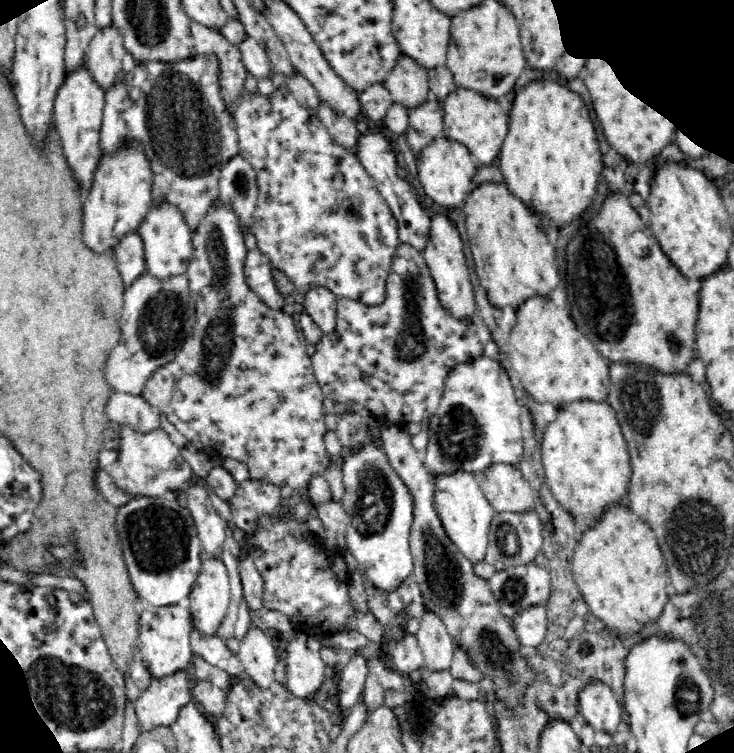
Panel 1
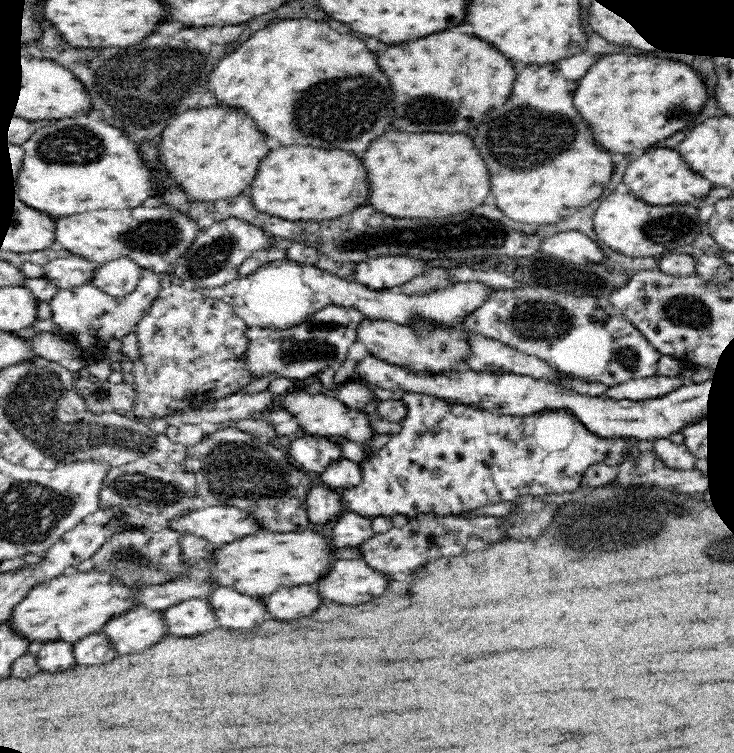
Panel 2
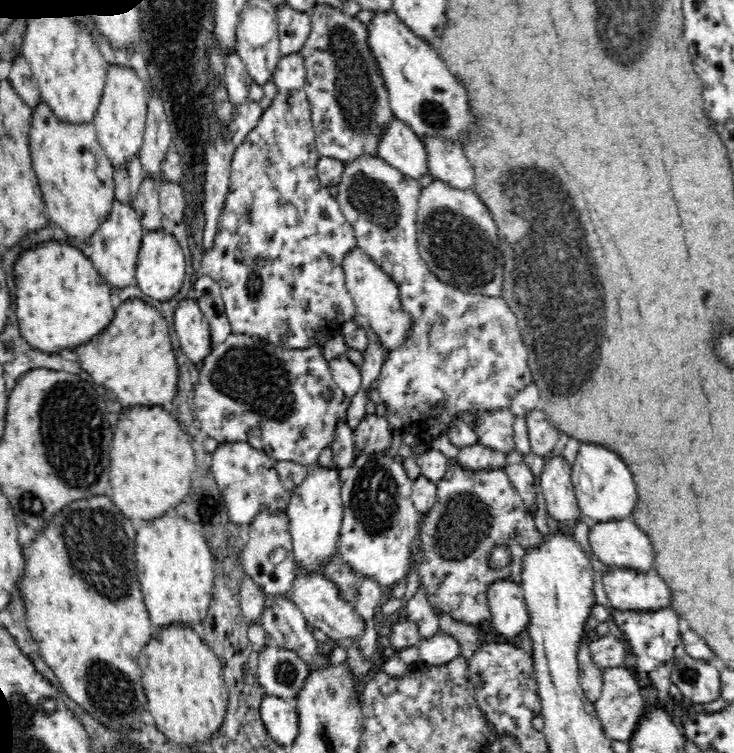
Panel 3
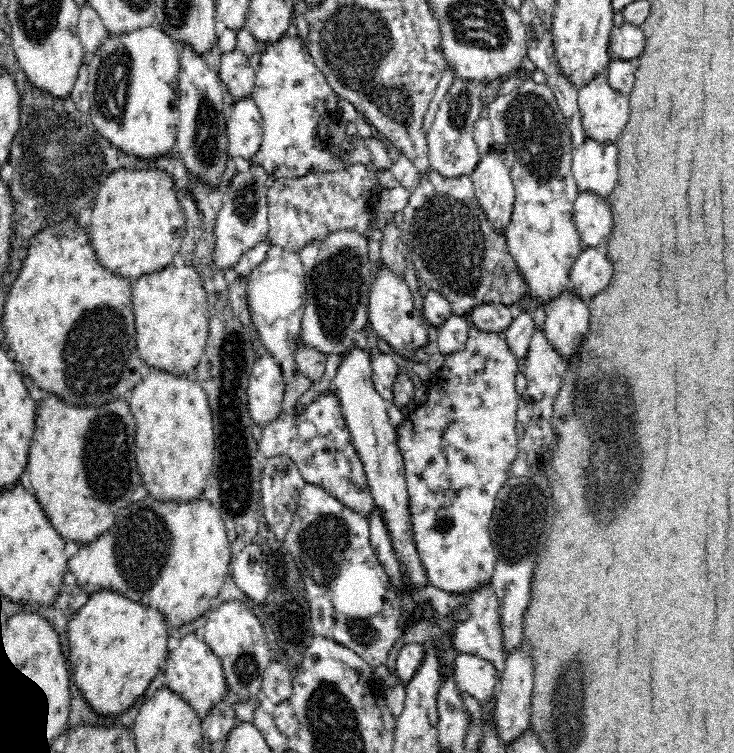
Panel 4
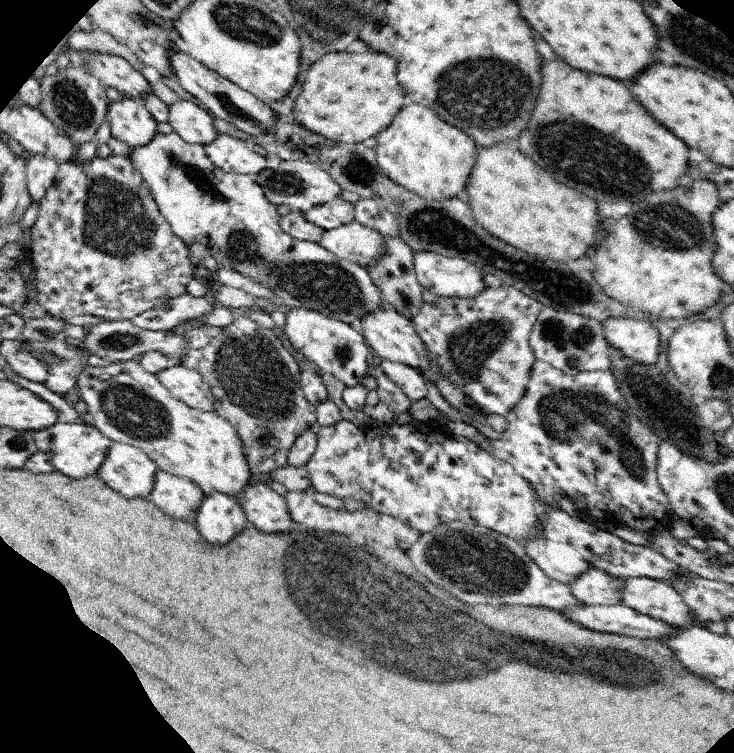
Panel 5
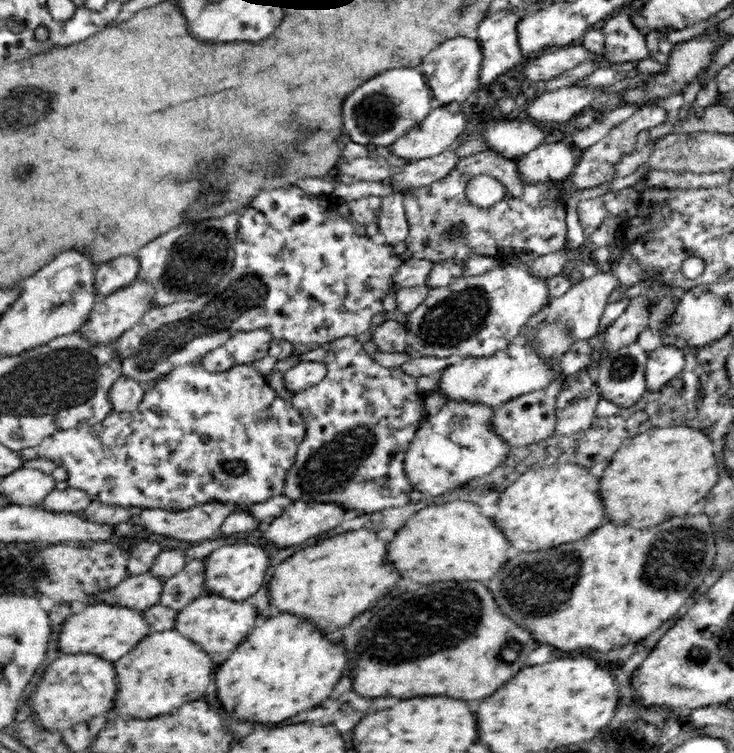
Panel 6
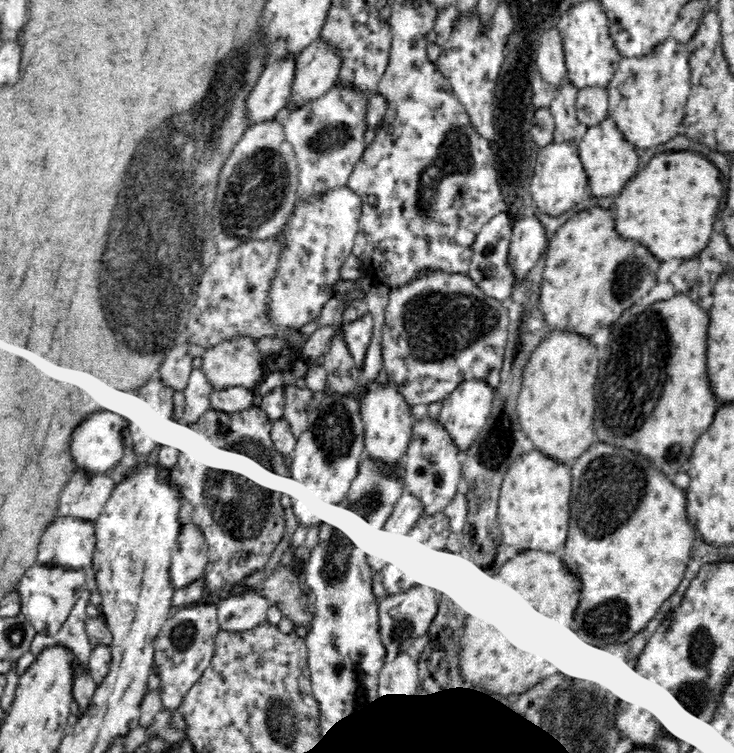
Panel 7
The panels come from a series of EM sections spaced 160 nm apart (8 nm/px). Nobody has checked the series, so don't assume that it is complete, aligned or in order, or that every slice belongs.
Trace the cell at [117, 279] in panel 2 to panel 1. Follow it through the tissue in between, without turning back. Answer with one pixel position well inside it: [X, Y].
[530, 628]

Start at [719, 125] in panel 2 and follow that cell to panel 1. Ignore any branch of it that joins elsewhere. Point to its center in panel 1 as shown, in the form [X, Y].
[484, 53]

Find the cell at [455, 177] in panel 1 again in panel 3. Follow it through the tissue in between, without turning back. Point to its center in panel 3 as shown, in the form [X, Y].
[160, 271]

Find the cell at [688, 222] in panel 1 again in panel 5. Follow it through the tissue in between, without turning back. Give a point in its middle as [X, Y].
[699, 111]

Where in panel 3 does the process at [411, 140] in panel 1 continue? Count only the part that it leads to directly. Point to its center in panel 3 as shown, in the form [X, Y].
[148, 209]

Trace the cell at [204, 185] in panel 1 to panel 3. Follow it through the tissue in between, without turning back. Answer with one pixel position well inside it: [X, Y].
[351, 110]

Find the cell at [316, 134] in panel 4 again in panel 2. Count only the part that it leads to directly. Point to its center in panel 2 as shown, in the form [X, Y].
[88, 318]

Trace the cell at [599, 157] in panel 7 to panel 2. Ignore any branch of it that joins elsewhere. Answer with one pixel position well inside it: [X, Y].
[658, 178]

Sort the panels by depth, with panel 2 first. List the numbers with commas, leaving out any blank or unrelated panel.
2, 4, 5, 7, 3, 6, 1

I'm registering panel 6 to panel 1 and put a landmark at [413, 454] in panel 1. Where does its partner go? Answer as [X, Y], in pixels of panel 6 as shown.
[457, 368]

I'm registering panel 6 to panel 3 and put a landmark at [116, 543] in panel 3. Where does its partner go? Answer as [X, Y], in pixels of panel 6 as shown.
[521, 573]

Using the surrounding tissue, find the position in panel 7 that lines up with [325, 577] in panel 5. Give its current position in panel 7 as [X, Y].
[148, 302]

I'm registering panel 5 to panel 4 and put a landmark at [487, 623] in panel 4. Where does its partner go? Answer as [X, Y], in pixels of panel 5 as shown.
[597, 577]

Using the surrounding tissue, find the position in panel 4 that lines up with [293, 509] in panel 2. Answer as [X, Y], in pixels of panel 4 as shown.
[493, 292]

